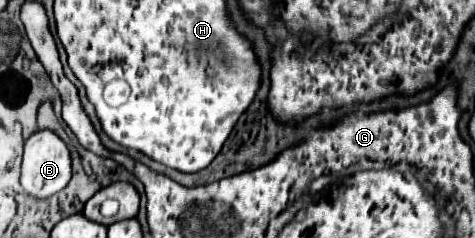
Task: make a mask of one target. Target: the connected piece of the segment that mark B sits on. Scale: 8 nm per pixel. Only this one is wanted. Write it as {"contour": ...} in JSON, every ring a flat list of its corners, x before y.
{"contour":[[36,130,24,144,24,162,22,162,22,188,38,198,48,198,60,192,72,178,72,160,68,146,52,130]]}

